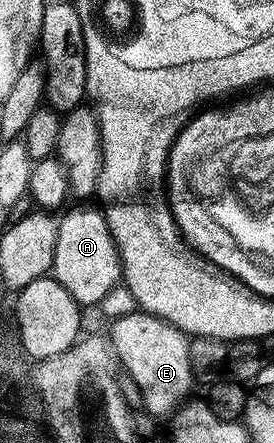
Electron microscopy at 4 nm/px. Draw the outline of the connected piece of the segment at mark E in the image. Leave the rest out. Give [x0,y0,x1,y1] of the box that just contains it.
[110,309,194,416]

